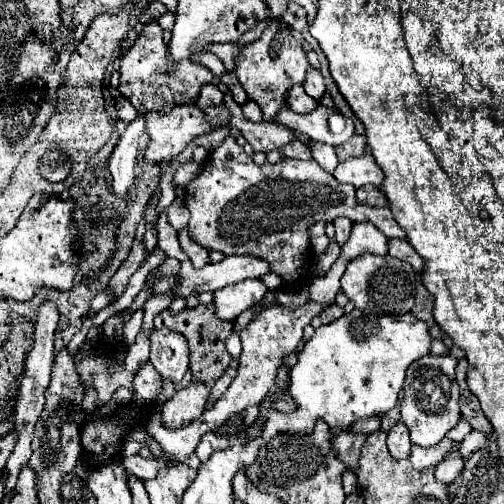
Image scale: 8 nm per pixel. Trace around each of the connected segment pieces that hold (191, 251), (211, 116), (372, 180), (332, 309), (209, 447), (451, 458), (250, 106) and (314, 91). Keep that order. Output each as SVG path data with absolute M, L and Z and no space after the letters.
M186 229L178 235L178 239L180 239L180 245L182 245L184 253L190 257L190 261L192 261L192 265L194 265L194 267L204 267L204 265L208 265L208 263L210 263L208 251L206 251L204 247L200 247L194 239L190 239L190 235L188 235L188 231L186 231Z
M220 105L220 107L208 107L206 111L206 117L208 117L208 123L216 129L216 127L222 127L222 125L228 125L228 117L230 117L230 113L228 113L228 109L224 107L224 105Z
M370 153L358 157L358 159L348 159L344 163L338 163L338 167L334 169L334 177L340 183L350 183L356 189L364 187L364 185L380 185L384 181L384 173L382 169L376 165L374 157Z
M336 303L334 305L330 305L322 315L318 315L314 321L312 321L312 327L320 327L320 325L328 325L328 323L332 323L332 321L336 321L336 319L340 319L344 315L344 309L342 307L338 307Z
M206 433L206 435L202 437L202 441L198 443L198 447L196 447L196 455L198 455L202 461L208 461L214 451L226 449L226 447L228 447L228 437L218 435L218 433Z
M448 455L444 461L440 461L436 465L436 477L442 483L452 483L464 469L464 459L460 459L458 455Z
M246 101L246 103L242 105L242 111L244 111L246 119L250 119L250 121L254 121L254 123L264 123L264 121L262 121L262 111L258 109L258 105L256 105L254 101Z
M310 67L310 73L306 75L306 85L304 85L304 89L306 89L306 93L308 93L312 99L316 99L316 101L320 101L320 99L324 97L324 91L326 91L326 87L324 87L324 77L322 77L316 69L312 69L312 67Z

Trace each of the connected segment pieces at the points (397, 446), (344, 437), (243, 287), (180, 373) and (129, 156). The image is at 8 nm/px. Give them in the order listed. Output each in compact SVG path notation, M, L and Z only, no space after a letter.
M398 423L390 433L388 433L388 449L394 459L408 459L410 457L410 437L408 429L404 423Z
M340 431L338 439L334 439L334 451L338 459L346 463L346 467L356 469L358 457L360 457L360 447L366 441L366 433L354 433L354 431Z
M246 279L236 285L228 285L214 293L214 305L218 317L224 321L236 319L242 311L250 309L256 301L266 295L268 287L260 279Z
M156 329L150 337L150 363L162 377L178 383L188 371L186 339L170 329Z
M138 115L138 119L134 119L126 131L122 133L108 169L112 173L112 189L118 197L126 195L126 191L130 189L132 181L134 181L134 163L136 163L136 147L138 147L138 139L140 135L146 131L146 117Z

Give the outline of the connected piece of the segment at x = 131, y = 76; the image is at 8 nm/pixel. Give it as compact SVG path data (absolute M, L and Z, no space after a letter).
M152 21L144 25L142 35L134 41L126 57L120 61L120 85L118 91L134 105L138 113L146 111L158 111L158 113L168 113L174 105L184 105L184 103L194 103L198 99L200 87L202 85L218 85L220 77L208 71L206 67L192 63L190 59L180 61L176 65L174 77L158 77L158 69L166 65L166 45L162 41L162 27Z

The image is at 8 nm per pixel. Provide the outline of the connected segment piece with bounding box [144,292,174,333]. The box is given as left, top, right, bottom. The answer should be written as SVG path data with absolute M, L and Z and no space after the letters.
M167 292L163 295L151 297L146 301L146 305L144 305L144 331L148 331L148 333L154 331L154 325L152 325L154 317L156 317L162 309L169 307L173 300L172 293Z

